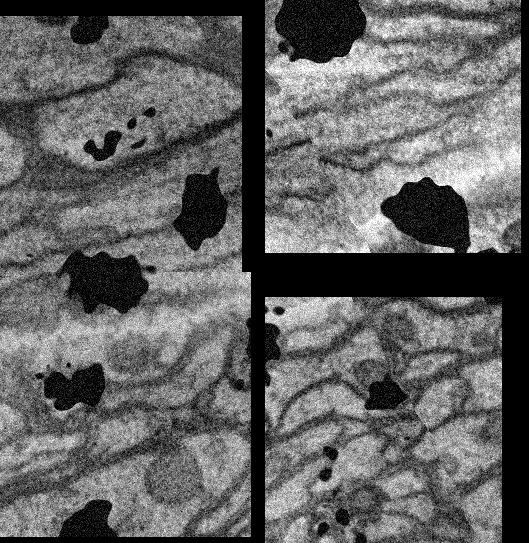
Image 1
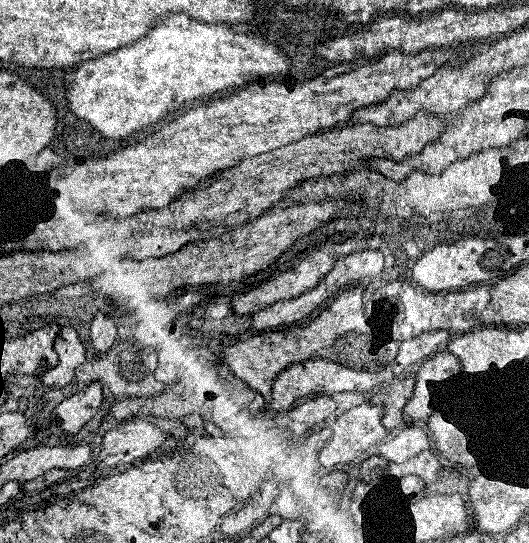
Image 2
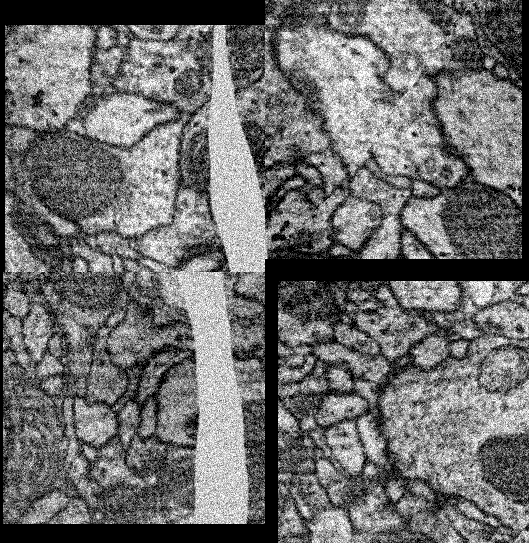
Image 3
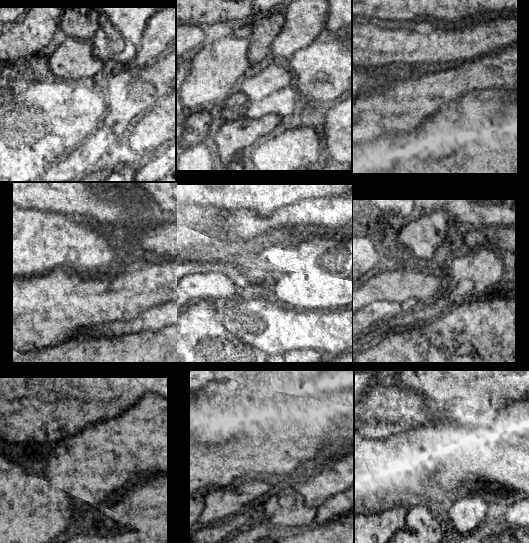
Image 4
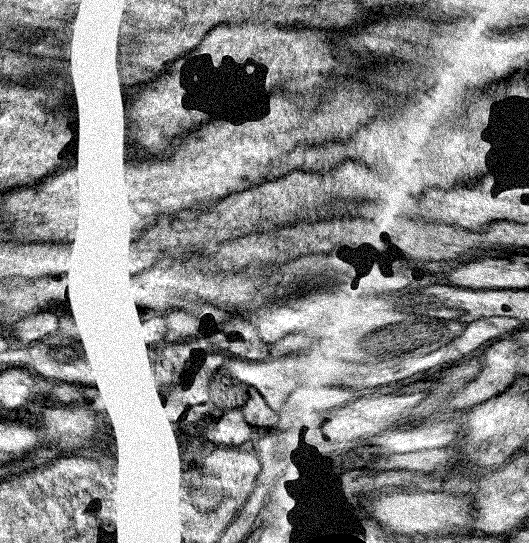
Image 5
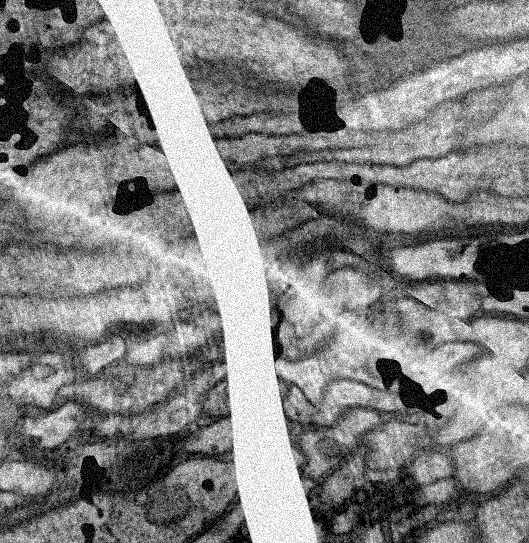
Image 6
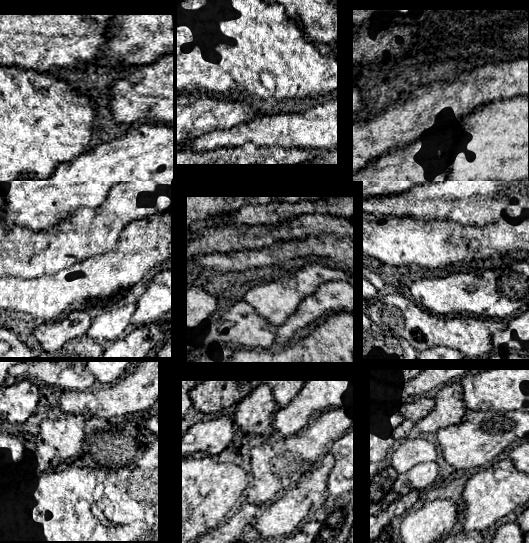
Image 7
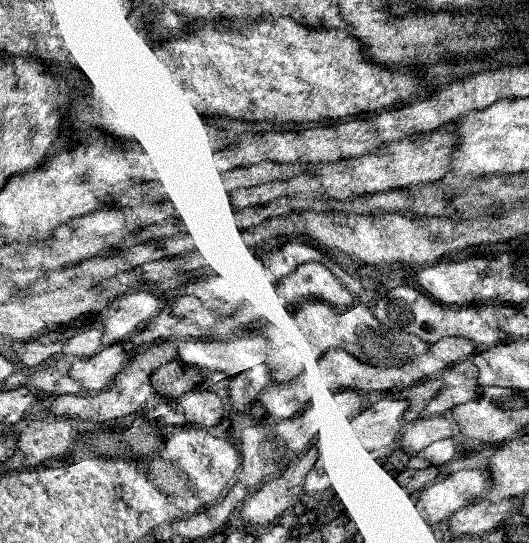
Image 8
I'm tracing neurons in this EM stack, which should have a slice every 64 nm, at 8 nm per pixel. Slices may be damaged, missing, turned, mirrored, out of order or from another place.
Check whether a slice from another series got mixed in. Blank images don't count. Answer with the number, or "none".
3

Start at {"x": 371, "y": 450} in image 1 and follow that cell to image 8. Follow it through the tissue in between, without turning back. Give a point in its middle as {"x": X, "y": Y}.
{"x": 375, "y": 428}

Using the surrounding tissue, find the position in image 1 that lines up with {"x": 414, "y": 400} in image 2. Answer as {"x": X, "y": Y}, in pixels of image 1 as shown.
{"x": 419, "y": 442}

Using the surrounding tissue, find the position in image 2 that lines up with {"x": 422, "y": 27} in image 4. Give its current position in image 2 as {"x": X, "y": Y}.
{"x": 446, "y": 10}

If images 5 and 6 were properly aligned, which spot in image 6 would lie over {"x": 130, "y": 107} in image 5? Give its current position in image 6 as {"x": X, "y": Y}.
{"x": 74, "y": 98}

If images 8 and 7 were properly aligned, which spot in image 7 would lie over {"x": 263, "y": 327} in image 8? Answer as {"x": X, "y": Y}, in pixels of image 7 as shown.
{"x": 300, "y": 336}

